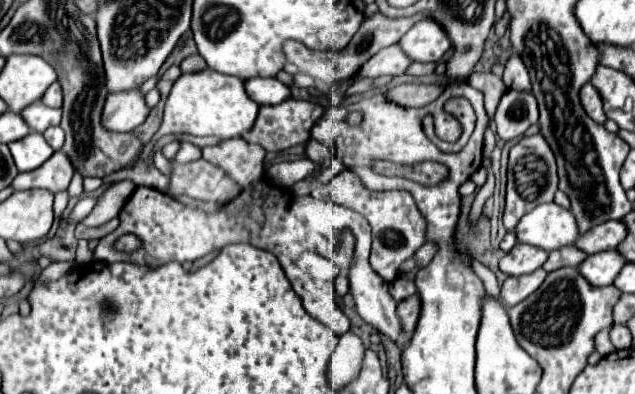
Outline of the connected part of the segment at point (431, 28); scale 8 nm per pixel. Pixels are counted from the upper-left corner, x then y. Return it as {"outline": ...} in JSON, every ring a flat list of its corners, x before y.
{"outline":[[420,20,398,42,412,62,436,62,450,50,450,40,434,20]]}

